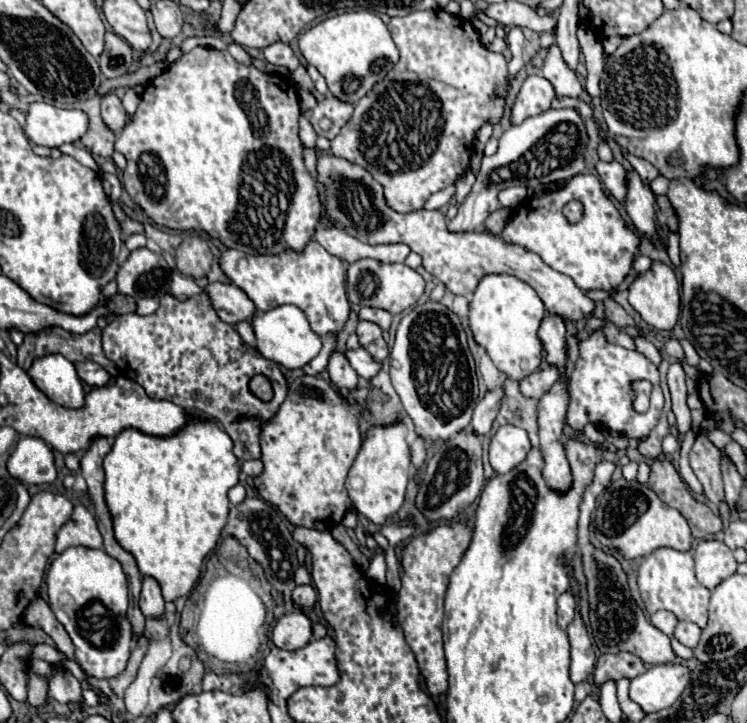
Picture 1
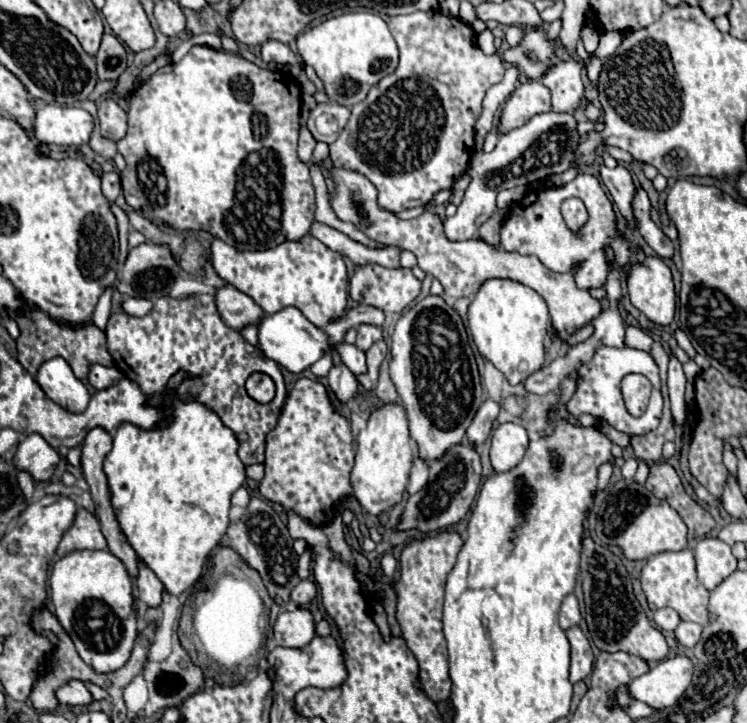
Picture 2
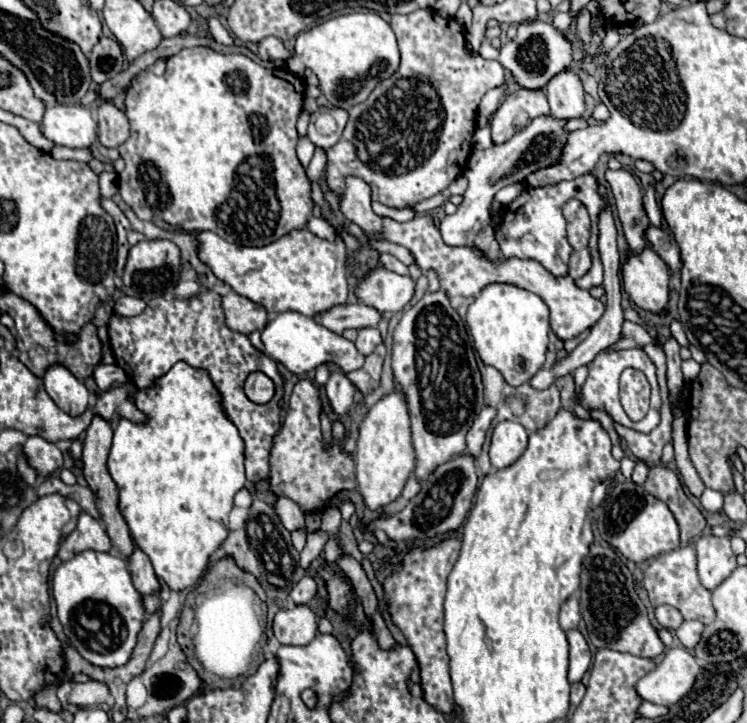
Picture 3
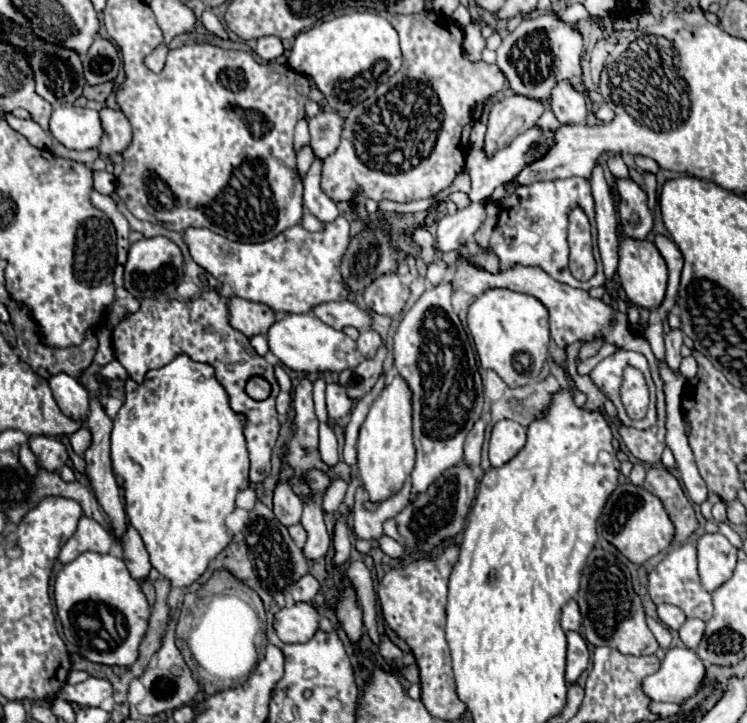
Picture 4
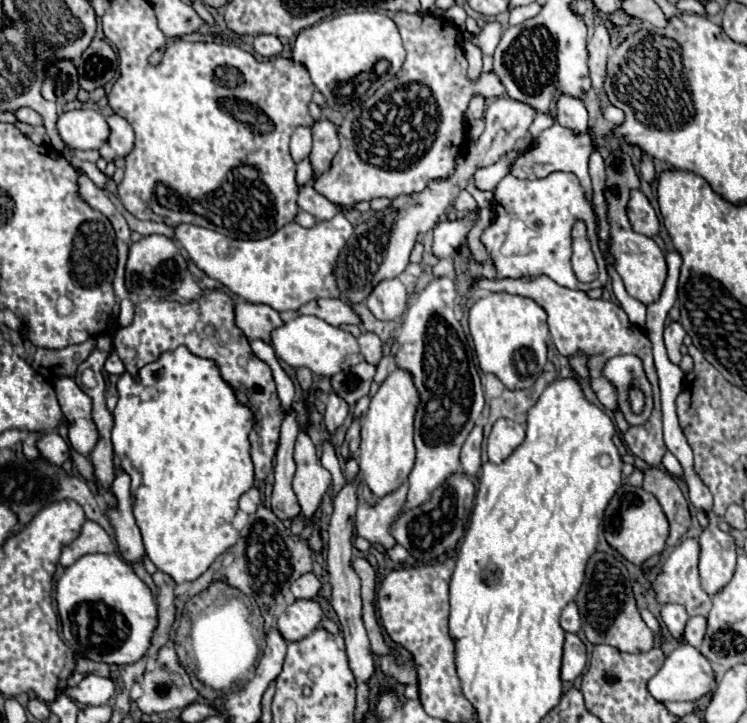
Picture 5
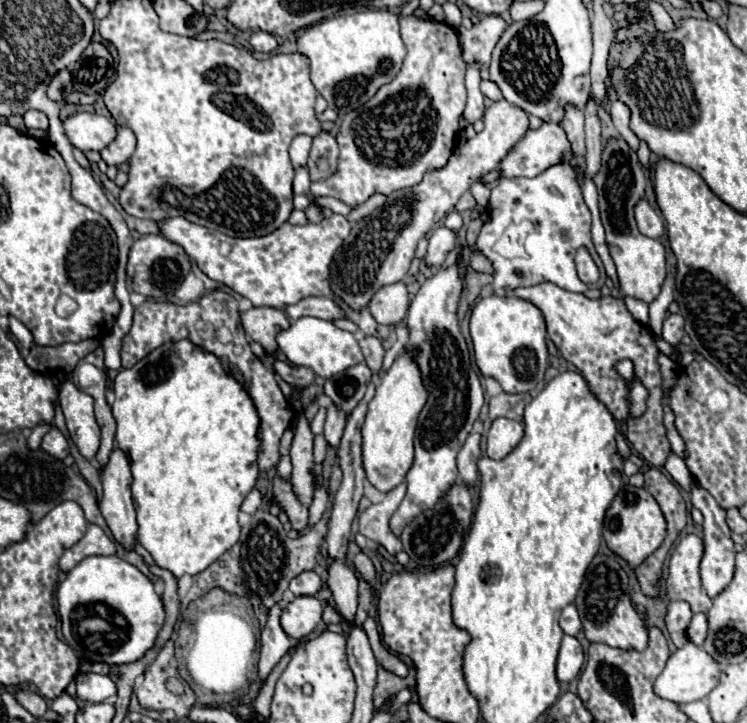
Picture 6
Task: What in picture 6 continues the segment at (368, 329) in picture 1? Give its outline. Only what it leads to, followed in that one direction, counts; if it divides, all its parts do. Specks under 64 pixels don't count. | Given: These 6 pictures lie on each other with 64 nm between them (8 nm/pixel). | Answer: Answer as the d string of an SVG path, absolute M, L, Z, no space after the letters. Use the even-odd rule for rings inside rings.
M366 336L360 340L360 348L362 348L362 354L366 358L366 364L370 366L370 370L376 374L380 372L380 366L382 366L382 356L384 356L384 348L382 348L382 342L374 336Z

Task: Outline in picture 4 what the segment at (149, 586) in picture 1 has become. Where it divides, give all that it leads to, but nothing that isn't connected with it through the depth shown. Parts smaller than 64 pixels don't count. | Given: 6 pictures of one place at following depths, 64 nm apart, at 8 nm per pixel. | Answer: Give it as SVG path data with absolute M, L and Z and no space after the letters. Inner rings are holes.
M128 526L128 530L126 530L126 534L122 536L120 544L122 544L122 548L124 548L122 560L126 562L128 572L132 574L134 580L144 582L146 576L150 574L150 570L152 570L152 564L150 564L150 560L148 560L148 552L146 552L146 548L144 548L144 544L142 544L142 538L138 536L138 532L136 532L132 526Z

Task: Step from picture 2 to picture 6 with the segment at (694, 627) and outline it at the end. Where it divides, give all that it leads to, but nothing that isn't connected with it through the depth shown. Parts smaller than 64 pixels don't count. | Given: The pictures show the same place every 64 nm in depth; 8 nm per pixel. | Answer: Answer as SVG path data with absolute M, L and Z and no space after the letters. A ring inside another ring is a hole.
M694 614L692 616L692 622L686 630L690 642L694 642L696 646L702 646L704 638L706 638L706 630L708 630L708 624L706 624L706 614Z

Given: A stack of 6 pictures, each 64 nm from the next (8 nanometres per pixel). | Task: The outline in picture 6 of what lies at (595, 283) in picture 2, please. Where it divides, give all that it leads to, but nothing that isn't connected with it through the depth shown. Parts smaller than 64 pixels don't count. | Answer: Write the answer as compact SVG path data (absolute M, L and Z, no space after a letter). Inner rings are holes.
M558 164L536 178L500 178L492 188L488 214L490 218L482 226L476 250L494 264L494 294L508 294L510 288L540 282L552 282L570 292L586 292L588 288L594 288L594 284L584 284L574 276L574 258L566 256L566 248L580 246L588 248L600 268L596 288L604 286L608 276L590 238L590 210L584 204L572 166Z

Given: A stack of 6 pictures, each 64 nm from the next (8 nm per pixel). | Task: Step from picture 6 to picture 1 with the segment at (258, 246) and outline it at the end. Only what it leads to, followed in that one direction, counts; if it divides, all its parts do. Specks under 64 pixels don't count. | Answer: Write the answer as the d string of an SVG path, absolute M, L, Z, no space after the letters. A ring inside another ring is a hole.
M310 242L304 252L282 252L280 256L246 256L238 250L226 250L222 252L220 266L262 312L280 304L294 304L306 314L312 330L320 338L326 338L328 334L338 336L346 326L350 314L344 288L346 270L336 256L328 254L316 242Z

